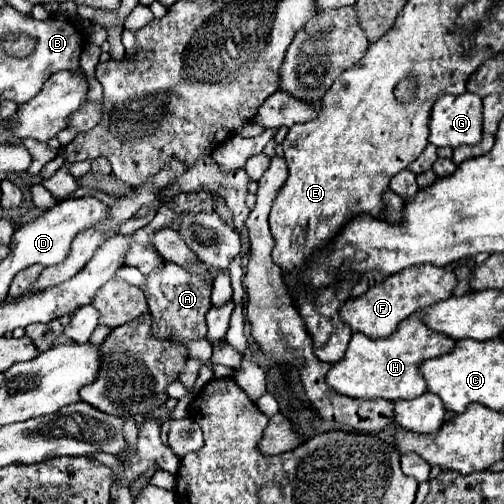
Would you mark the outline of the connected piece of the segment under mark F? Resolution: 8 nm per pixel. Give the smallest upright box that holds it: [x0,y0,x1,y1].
[338,264,458,338]

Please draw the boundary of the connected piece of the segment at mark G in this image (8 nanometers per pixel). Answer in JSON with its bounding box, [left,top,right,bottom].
[430,94,482,148]

